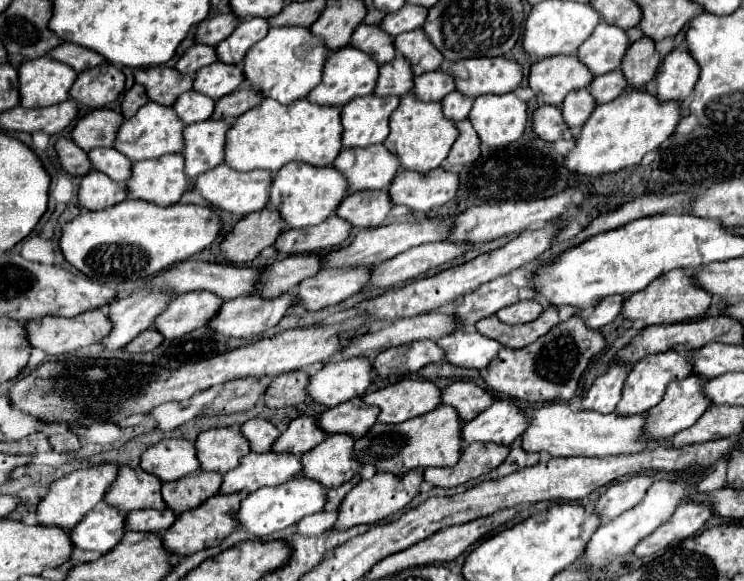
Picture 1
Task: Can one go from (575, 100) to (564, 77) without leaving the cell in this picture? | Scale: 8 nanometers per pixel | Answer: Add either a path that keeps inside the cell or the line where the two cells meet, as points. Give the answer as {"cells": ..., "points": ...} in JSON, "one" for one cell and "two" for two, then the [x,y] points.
{"cells":"two","points":[[561,107],[562,103],[564,102],[564,99],[566,99],[566,95],[568,95],[570,91],[575,90],[575,88],[589,88]]}

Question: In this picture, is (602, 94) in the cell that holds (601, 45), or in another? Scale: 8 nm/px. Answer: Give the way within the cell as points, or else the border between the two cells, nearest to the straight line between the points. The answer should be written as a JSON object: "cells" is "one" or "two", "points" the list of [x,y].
{"cells":"two","points":[[595,76],[604,75],[604,73],[610,73],[610,71],[615,71],[621,68]]}

